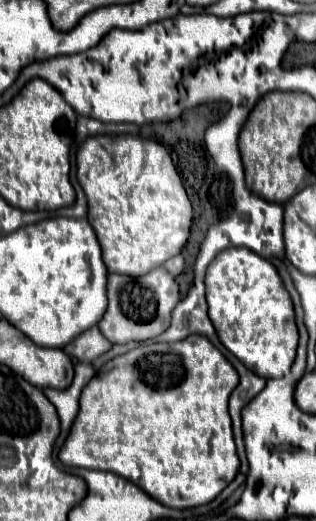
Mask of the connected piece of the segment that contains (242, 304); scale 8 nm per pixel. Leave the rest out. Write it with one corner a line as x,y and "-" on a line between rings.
230,247
208,265
204,283
208,315
220,343
256,375
264,379
284,375
296,357
298,329
290,295
276,267
250,249

